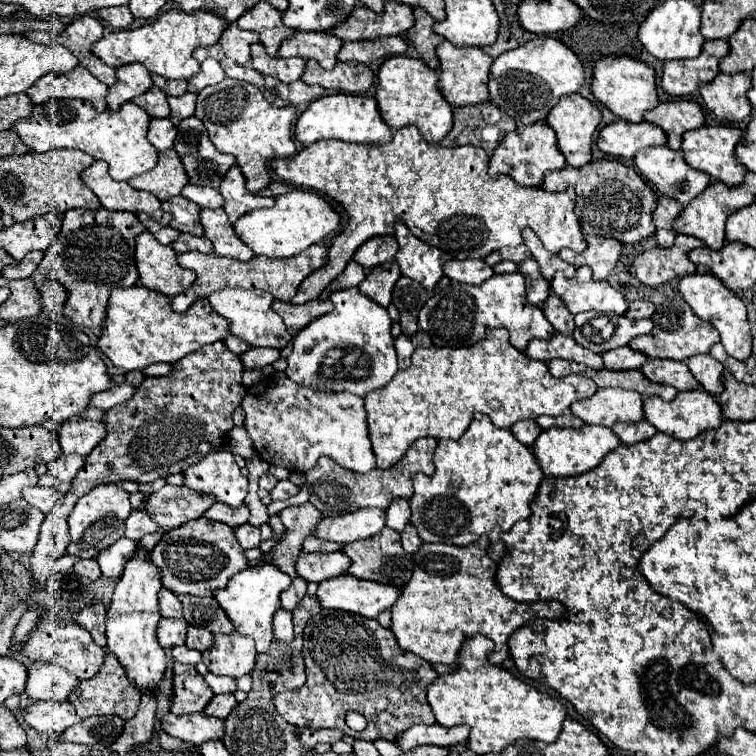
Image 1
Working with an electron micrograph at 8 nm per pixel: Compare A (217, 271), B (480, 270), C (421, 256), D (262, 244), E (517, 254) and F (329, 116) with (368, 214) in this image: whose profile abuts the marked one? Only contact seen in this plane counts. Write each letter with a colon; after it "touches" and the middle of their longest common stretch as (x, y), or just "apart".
A: touches (309, 274)
B: touches (466, 258)
C: touches (416, 236)
D: touches (309, 189)
E: touches (502, 247)
F: touches (352, 142)

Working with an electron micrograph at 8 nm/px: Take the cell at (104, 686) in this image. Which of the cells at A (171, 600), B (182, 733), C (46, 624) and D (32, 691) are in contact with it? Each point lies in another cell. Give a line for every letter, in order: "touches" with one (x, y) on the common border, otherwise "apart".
A: apart
B: apart
C: touches (97, 671)
D: touches (73, 688)

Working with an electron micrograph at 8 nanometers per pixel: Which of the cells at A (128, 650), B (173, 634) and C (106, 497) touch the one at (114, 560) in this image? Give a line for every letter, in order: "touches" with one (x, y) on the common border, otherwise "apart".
A: touches (127, 561)
B: apart
C: touches (108, 546)

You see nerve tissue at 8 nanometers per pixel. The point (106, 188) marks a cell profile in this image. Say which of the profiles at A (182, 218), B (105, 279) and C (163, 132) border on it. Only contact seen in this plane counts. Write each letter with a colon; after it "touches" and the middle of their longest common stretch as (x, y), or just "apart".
A: touches (167, 212)
B: touches (118, 211)
C: apart

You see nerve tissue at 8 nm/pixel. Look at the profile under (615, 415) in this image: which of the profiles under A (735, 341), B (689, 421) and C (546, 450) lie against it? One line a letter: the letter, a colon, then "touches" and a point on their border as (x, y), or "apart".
A: apart
B: touches (642, 408)
C: touches (597, 424)

